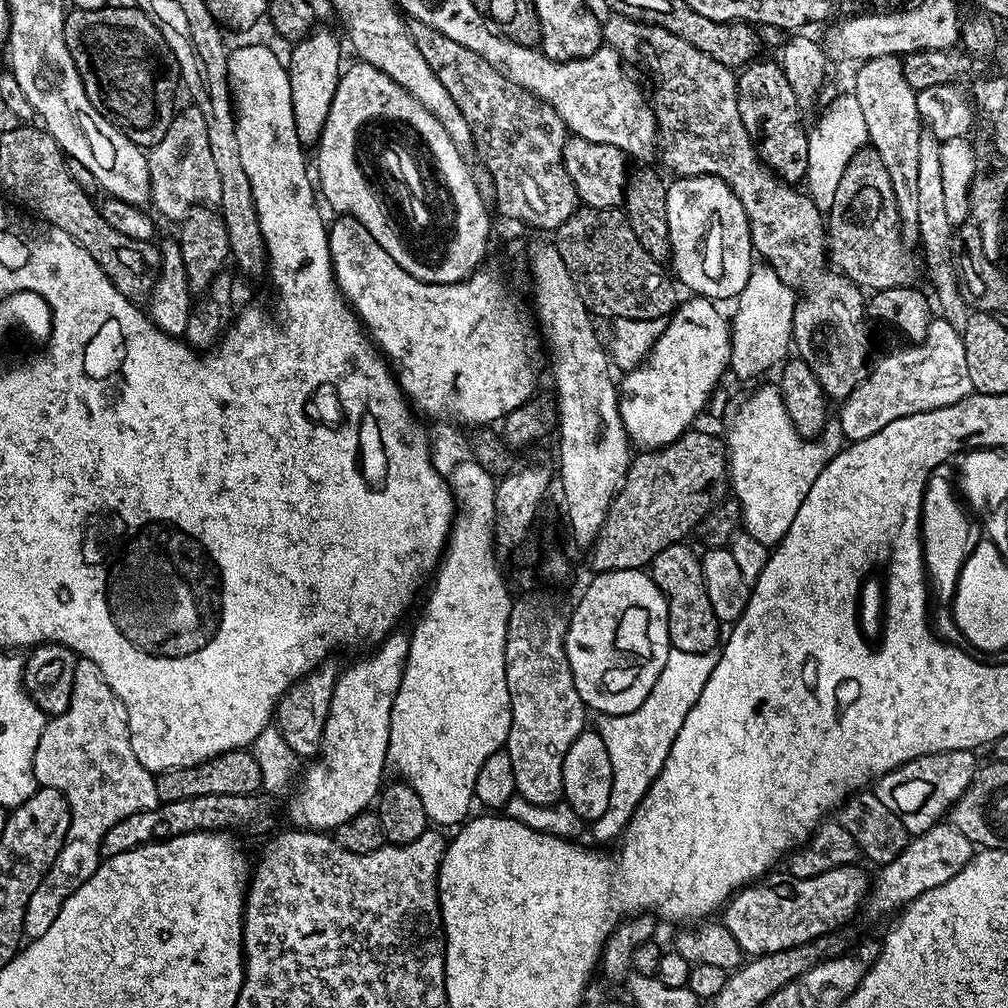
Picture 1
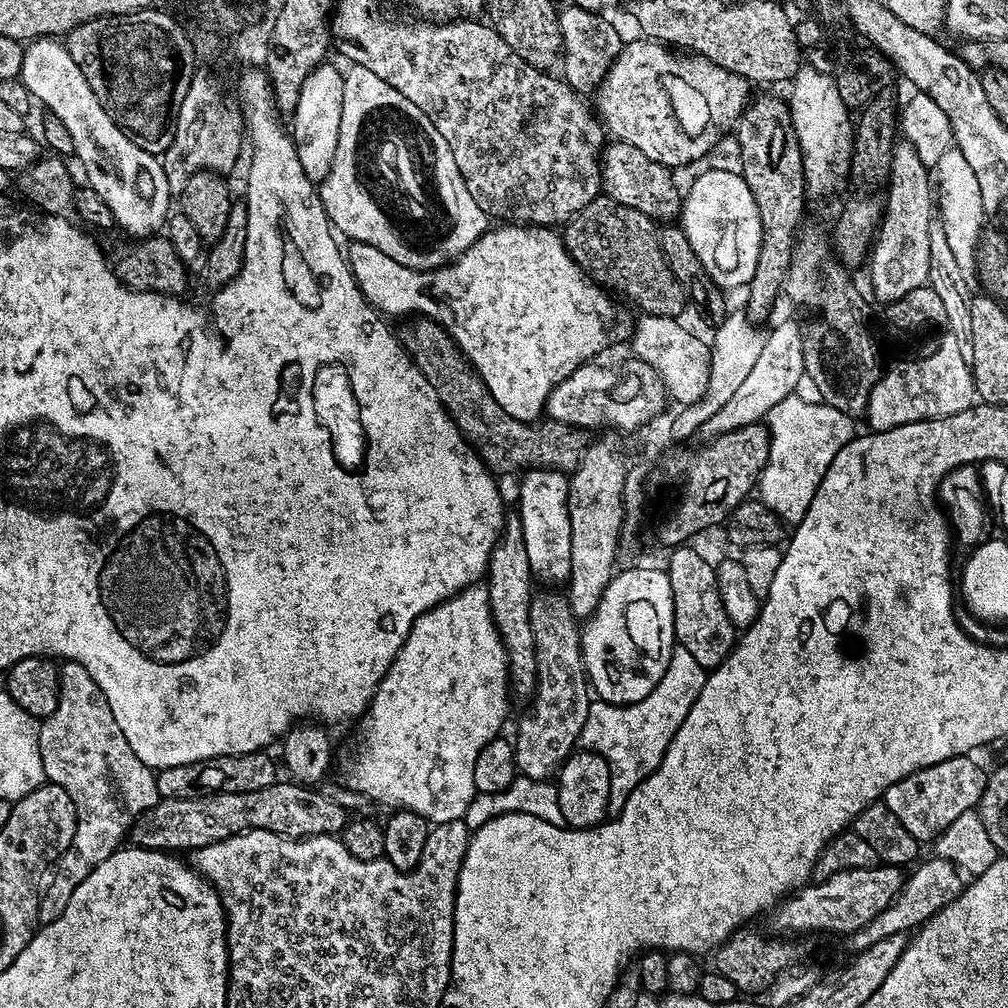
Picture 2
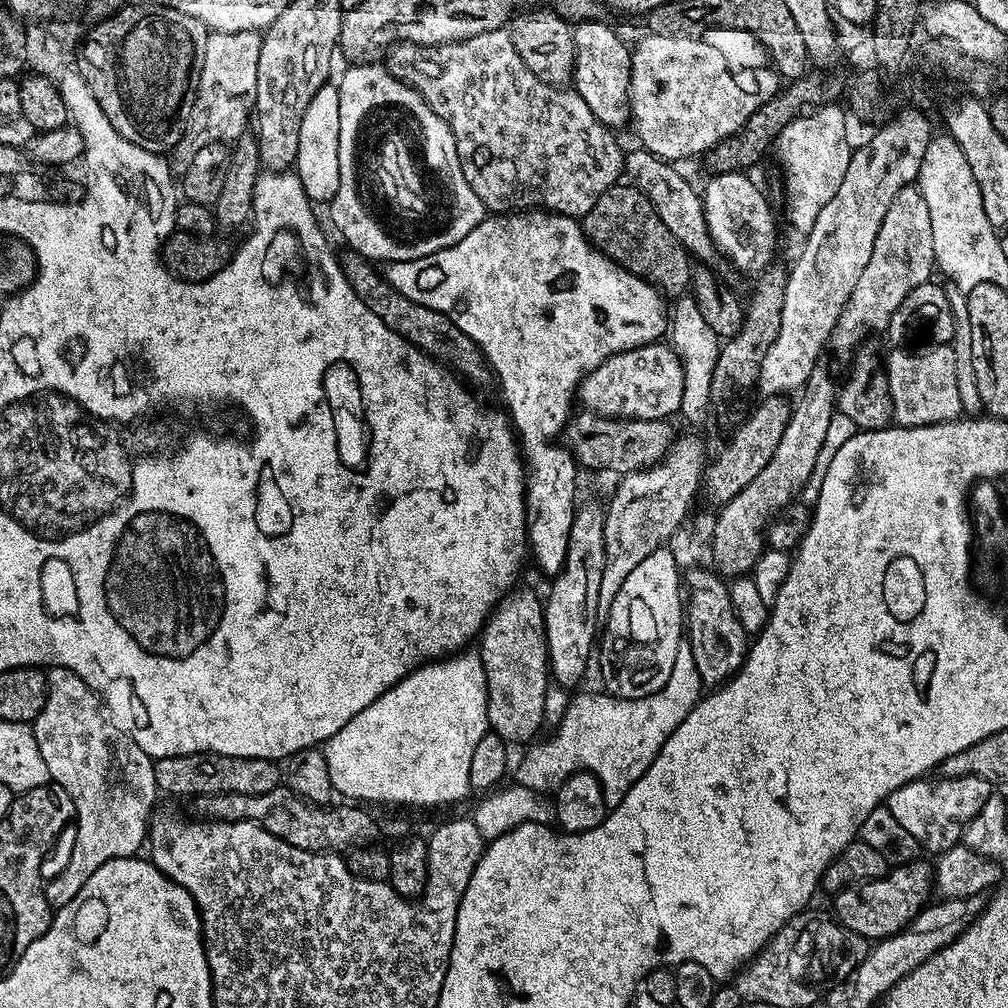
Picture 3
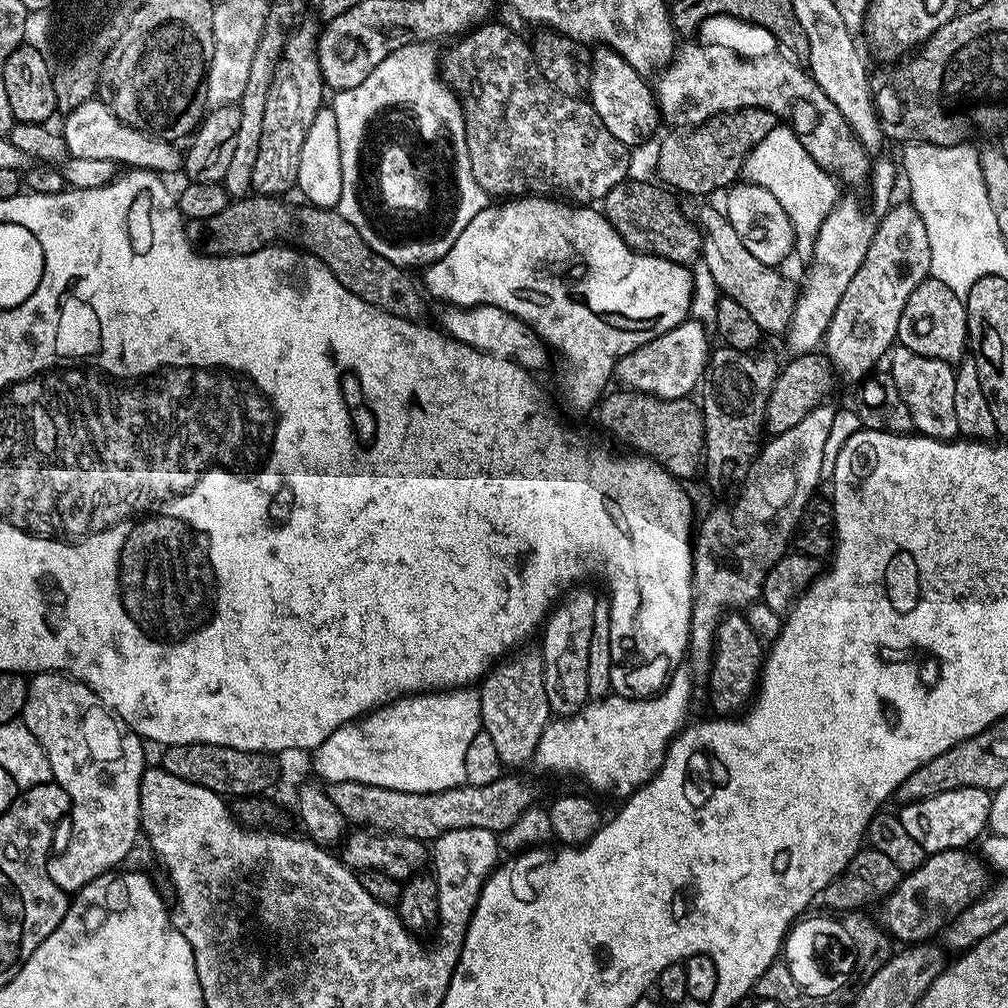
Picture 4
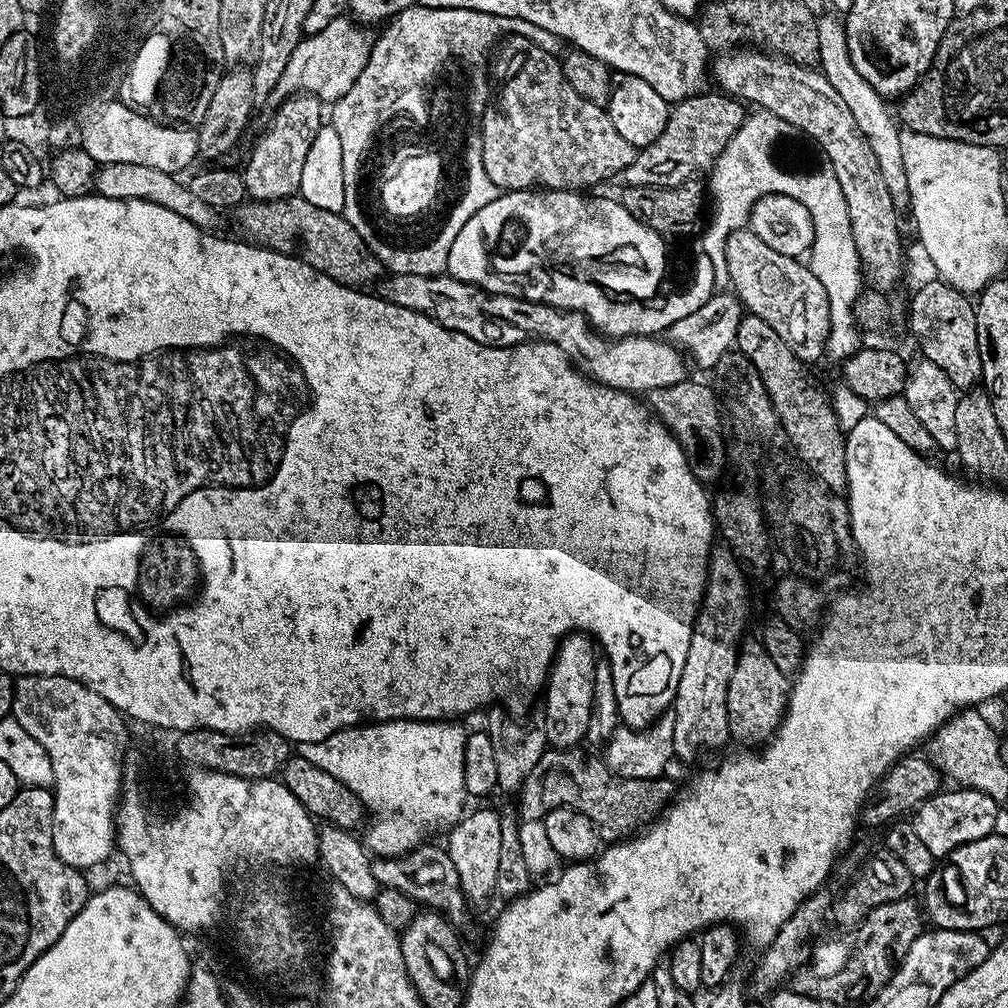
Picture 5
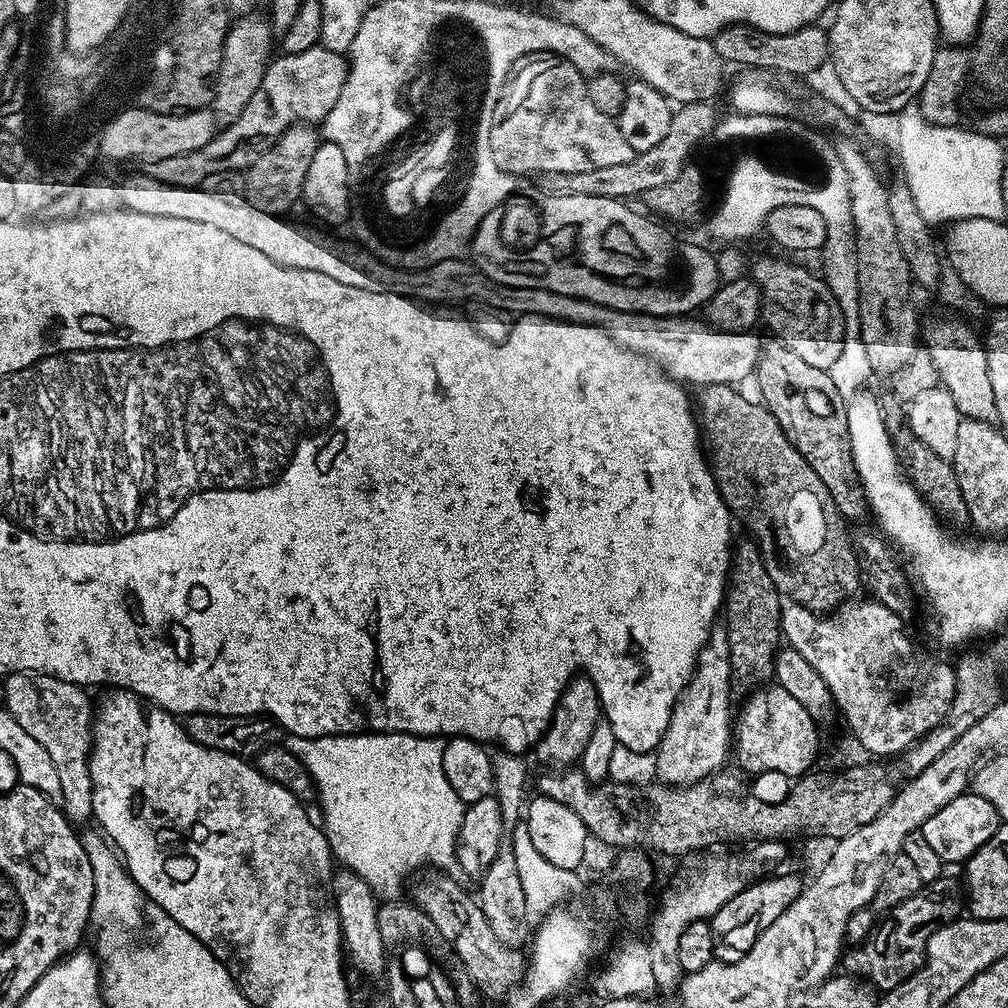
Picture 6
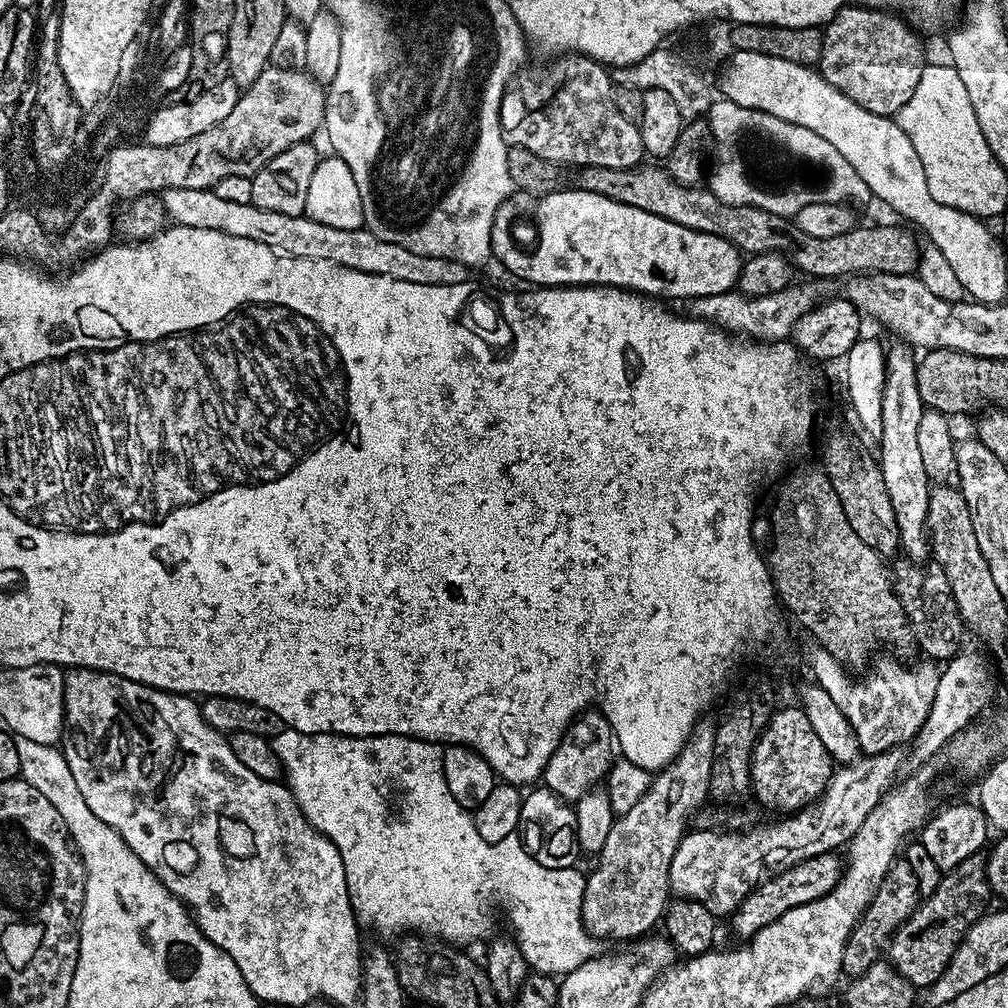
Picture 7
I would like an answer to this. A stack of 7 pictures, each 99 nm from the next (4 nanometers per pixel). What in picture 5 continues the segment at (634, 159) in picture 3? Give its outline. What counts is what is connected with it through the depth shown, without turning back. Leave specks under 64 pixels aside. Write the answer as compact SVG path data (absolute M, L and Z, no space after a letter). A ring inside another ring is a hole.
M749 227L730 233L725 243L725 262L736 299L751 315L771 326L797 358L811 362L825 355L834 309L826 298L826 290L822 290L822 282L814 278L807 263L770 250Z

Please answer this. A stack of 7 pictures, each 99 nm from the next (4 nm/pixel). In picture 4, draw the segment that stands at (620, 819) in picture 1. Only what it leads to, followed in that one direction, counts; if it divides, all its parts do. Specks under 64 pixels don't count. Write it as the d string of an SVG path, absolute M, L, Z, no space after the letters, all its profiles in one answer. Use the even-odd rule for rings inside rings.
M681 666L669 676L663 690L655 696L629 698L609 694L603 700L592 700L585 704L571 716L549 719L542 738L538 740L536 753L532 755L534 768L540 772L557 772L560 776L581 776L590 787L600 792L613 792L619 798L631 796L659 770L672 739L685 727L689 719L688 707L692 704L692 680L694 673L691 667Z

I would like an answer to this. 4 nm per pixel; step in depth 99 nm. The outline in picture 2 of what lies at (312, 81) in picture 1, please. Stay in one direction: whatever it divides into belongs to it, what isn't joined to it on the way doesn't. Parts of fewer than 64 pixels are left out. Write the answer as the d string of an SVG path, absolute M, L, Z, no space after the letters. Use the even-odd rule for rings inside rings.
M331 62L317 66L302 82L298 106L290 114L290 135L298 162L306 170L306 178L313 182L322 182L334 166L334 154L338 148L338 126L342 122L342 90L344 89L344 72L336 69Z

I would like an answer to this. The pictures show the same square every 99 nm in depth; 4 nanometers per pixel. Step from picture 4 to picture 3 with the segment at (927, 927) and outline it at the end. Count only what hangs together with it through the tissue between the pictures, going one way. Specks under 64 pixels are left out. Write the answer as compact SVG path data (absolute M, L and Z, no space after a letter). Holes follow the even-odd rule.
M917 858L907 864L889 867L887 876L863 880L861 884L851 884L849 888L835 893L835 919L841 929L849 928L853 937L862 936L869 942L884 940L887 936L901 932L918 915L921 908L929 903L933 892L933 865L929 861L927 864L924 858Z

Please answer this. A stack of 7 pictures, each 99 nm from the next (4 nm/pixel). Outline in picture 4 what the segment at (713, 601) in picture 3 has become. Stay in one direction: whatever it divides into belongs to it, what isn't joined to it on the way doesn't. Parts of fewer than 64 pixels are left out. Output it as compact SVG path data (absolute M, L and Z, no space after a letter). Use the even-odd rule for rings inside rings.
M740 614L725 615L716 631L716 651L712 654L712 670L706 677L708 688L712 691L712 704L720 711L717 713L739 713L753 699L765 655L765 645L761 644L758 634L750 630L747 619Z

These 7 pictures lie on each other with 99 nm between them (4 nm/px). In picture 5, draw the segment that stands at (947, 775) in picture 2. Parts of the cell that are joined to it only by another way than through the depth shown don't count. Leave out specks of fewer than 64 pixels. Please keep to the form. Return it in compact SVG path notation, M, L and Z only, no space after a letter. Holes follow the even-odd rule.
M961 786L955 790L957 792L941 790L936 795L929 796L915 809L910 820L918 839L937 858L946 857L958 850L958 846L969 844L978 838L986 838L997 831L996 815L999 814L1001 805L994 798L990 798L990 794Z

